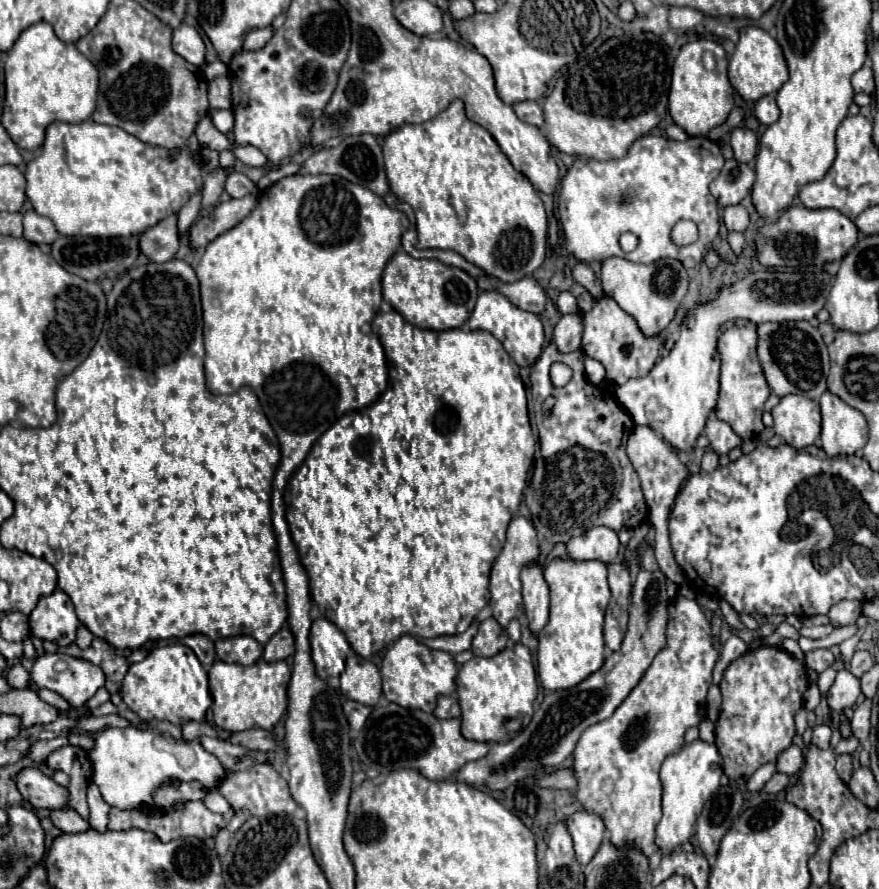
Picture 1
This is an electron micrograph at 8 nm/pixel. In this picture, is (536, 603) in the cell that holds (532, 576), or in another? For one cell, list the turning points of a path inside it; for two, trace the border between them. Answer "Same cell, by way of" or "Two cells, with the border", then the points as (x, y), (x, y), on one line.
Same cell, by way of (539, 579), (534, 601)

